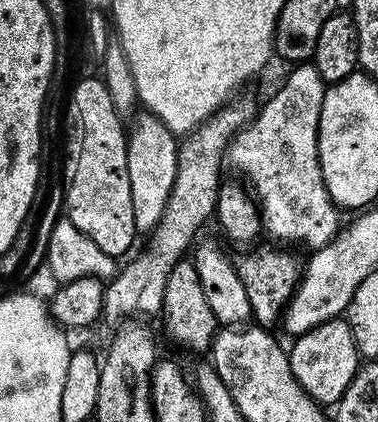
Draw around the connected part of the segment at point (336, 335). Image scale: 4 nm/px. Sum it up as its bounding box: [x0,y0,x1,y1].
[288,317,360,405]

